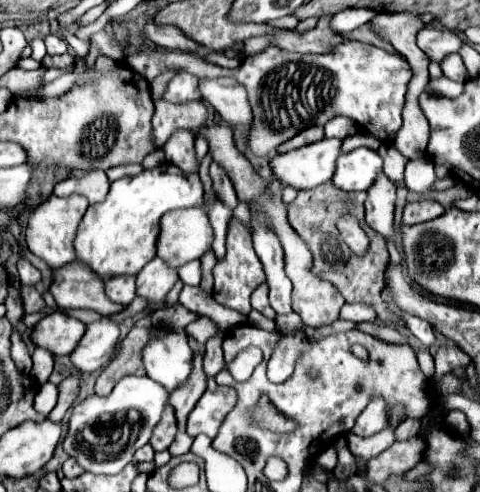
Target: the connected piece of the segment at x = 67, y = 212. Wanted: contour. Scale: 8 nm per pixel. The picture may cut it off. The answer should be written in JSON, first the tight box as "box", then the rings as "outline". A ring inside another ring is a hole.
{"box":[25,195,87,269],"outline":[[[51,195],[45,203],[41,203],[31,215],[25,231],[27,247],[33,255],[41,257],[51,269],[61,267],[65,263],[75,261],[75,249],[73,249],[73,235],[79,227],[79,221],[83,219],[87,211],[87,199],[83,195],[69,195],[69,197],[57,197]]]}

